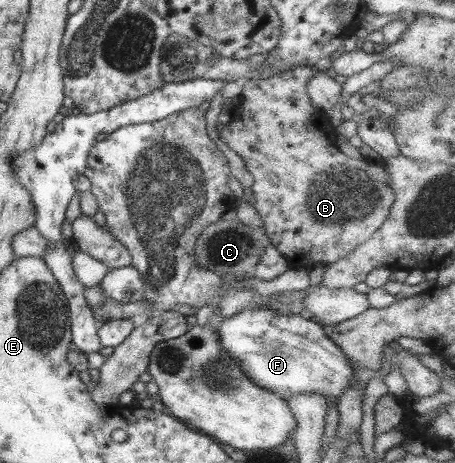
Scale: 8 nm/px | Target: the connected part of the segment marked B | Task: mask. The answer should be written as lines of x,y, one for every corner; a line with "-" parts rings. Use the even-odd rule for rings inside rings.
305,64
287,69
281,74
271,75
269,77
261,77
255,79
246,79
241,81
242,90
240,93
240,103
235,108
231,109
231,120
226,127
219,132
219,138
225,143
239,158
243,159
246,170
253,176
255,180
252,189
255,198
254,208
257,214
264,222
263,229
273,245
287,260
287,267
289,269
306,269
310,272
317,266
317,263
327,268
338,262
339,259
345,258
350,252
358,248
360,244
367,242
373,236
373,233
385,222
389,216
389,210
395,202
395,195
389,187
389,177
387,171
382,164
375,164
369,160
361,158
354,160
348,158
335,145
335,136
333,127
330,121
325,117
325,113
318,110
311,102
310,96
307,92
307,85
310,80
318,73
318,68
313,65

